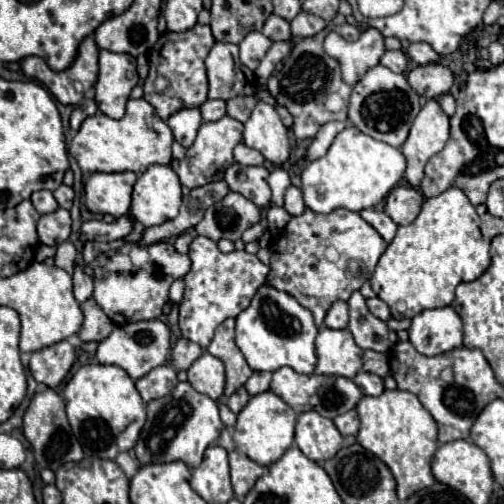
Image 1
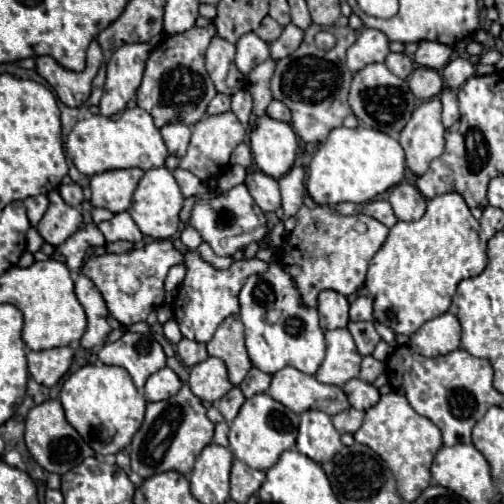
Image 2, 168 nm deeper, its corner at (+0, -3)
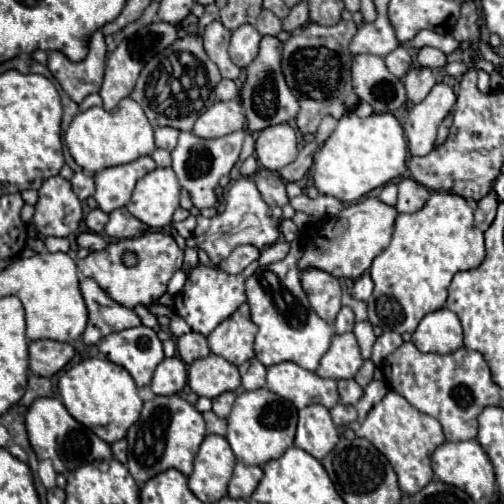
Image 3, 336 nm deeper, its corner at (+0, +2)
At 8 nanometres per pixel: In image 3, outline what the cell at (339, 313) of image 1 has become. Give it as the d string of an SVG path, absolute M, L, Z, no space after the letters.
M320 269L302 271L302 287L310 299L312 309L328 325L334 325L336 313L342 307L342 287L336 277Z

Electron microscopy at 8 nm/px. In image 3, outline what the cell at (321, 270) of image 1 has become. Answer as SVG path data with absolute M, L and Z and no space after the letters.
M366 197L348 205L344 211L332 217L332 235L324 235L324 229L318 229L316 235L308 237L304 245L306 249L298 261L298 269L320 269L338 279L362 277L362 273L370 269L372 259L388 247L396 215L398 213L394 207L378 201L376 197Z

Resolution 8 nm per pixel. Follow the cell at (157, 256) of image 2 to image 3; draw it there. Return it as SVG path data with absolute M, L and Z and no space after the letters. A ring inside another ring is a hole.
M148 231L140 237L124 239L110 243L104 251L94 251L86 259L78 261L78 269L84 277L92 277L116 303L134 309L136 305L148 307L150 303L156 303L156 299L166 293L166 285L170 277L182 267L184 263L184 251L178 247L174 237L170 233L160 231ZM130 251L136 255L136 265L126 265L124 253Z

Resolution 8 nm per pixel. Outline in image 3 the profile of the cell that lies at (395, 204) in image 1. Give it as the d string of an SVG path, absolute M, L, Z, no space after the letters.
M406 177L398 183L398 203L396 203L396 211L398 213L414 213L420 211L426 203L426 199L430 197L430 191L416 183L414 179Z

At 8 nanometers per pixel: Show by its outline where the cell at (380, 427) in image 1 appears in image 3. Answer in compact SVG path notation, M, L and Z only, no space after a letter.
M388 391L380 403L376 403L364 423L356 429L358 437L368 439L394 467L398 475L398 483L402 493L412 495L418 493L424 485L428 485L434 477L432 473L432 453L438 445L444 443L442 425L438 419L420 413L414 405L410 405L400 393Z

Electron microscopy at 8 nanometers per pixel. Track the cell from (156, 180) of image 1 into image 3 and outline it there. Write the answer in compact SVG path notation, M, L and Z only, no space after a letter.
M156 167L144 175L134 189L126 209L152 229L172 225L172 215L180 207L180 183L170 167Z

